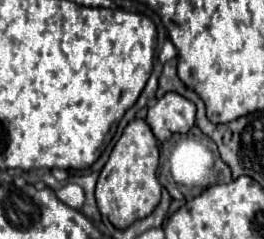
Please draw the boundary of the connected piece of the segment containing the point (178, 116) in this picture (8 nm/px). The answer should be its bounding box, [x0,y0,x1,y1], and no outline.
[147,93,195,143]

